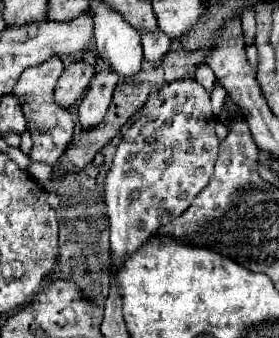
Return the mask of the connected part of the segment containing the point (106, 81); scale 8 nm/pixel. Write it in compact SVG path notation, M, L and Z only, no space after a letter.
M107 70L97 74L97 78L93 78L85 98L81 100L81 104L77 108L79 122L81 122L83 130L93 130L103 120L115 86L117 86L117 80Z

